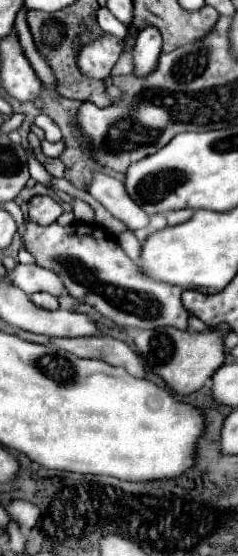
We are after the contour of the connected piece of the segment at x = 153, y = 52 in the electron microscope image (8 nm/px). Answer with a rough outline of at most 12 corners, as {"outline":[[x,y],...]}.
{"outline":[[156,26],[138,32],[134,72],[146,76],[160,56],[162,36]]}

